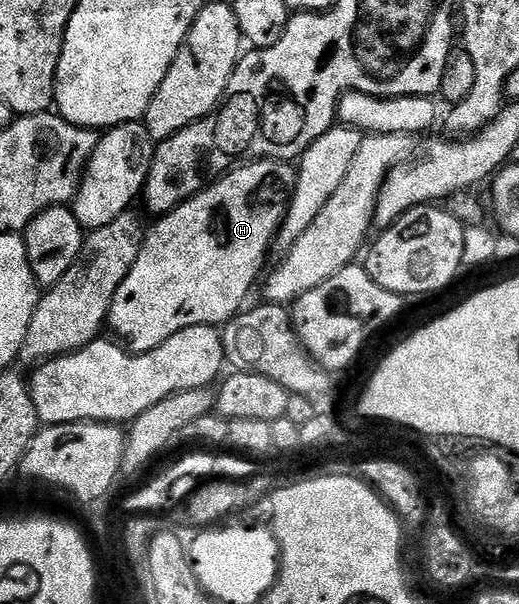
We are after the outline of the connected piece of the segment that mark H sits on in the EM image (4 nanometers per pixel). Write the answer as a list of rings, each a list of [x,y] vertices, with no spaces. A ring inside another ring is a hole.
[[[251,160],[246,164],[236,165],[227,171],[221,178],[216,178],[210,186],[200,190],[198,194],[187,199],[187,201],[175,207],[168,214],[162,215],[158,219],[159,222],[155,227],[148,229],[143,236],[141,244],[141,252],[137,256],[137,260],[133,264],[133,268],[129,272],[129,276],[125,276],[125,280],[121,284],[121,288],[117,288],[117,292],[113,296],[113,304],[111,312],[107,316],[106,325],[111,326],[111,330],[116,339],[120,343],[125,344],[126,349],[133,354],[148,354],[150,350],[155,350],[161,344],[165,344],[165,340],[169,340],[177,332],[181,332],[185,328],[193,328],[194,326],[214,326],[222,327],[222,322],[227,322],[239,309],[244,309],[243,301],[247,298],[247,293],[255,286],[255,281],[264,273],[263,261],[267,258],[267,249],[273,246],[273,239],[278,235],[279,228],[283,224],[283,218],[287,214],[287,204],[291,201],[291,193],[295,191],[295,179],[297,170],[290,161],[287,160]]]

